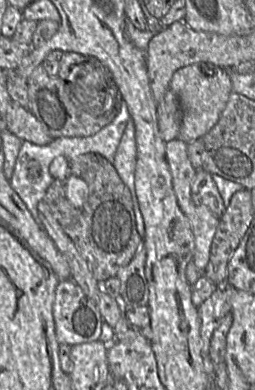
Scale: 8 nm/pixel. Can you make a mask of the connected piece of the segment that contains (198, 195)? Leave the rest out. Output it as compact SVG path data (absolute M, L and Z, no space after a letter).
M203 169L196 171L191 185L191 195L195 203L206 207L218 218L223 215L227 208L212 175Z

